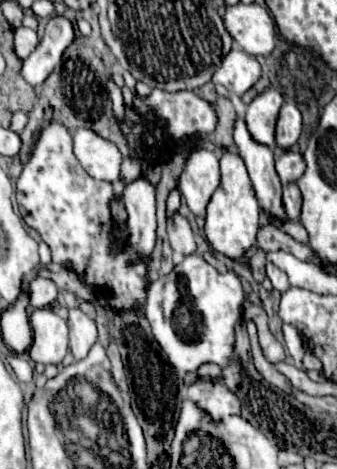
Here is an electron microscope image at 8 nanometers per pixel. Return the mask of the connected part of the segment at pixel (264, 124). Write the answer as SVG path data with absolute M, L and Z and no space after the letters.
M270 86L248 104L246 126L248 126L250 134L254 136L254 140L258 140L270 148L276 148L274 126L276 126L276 118L278 118L282 102L284 102L282 94Z

